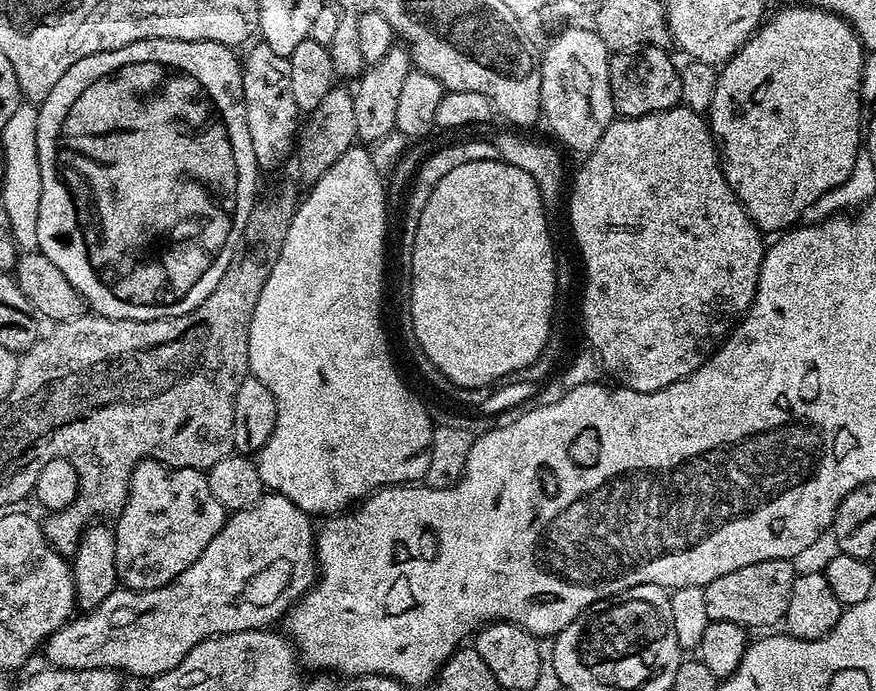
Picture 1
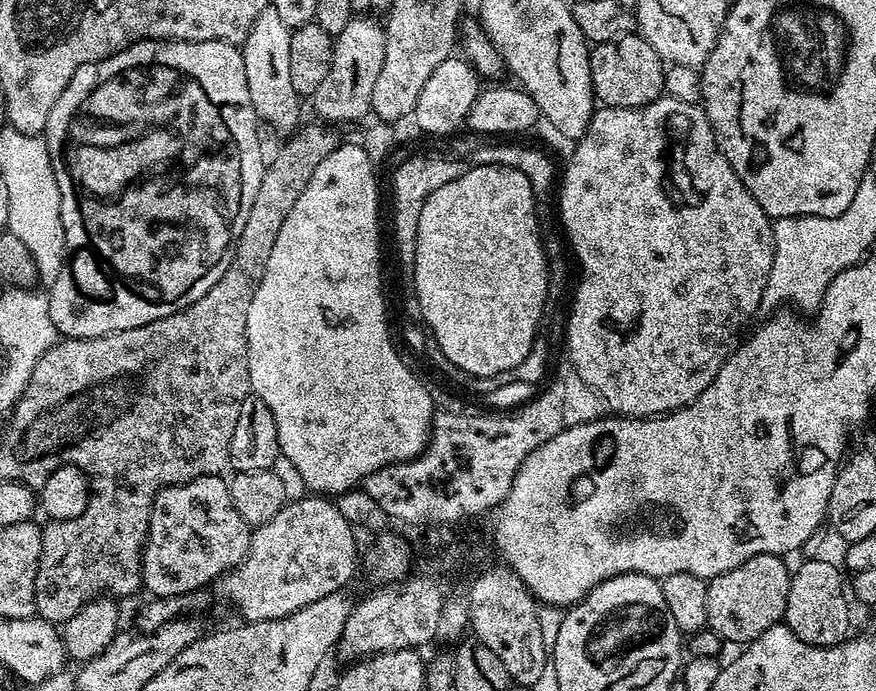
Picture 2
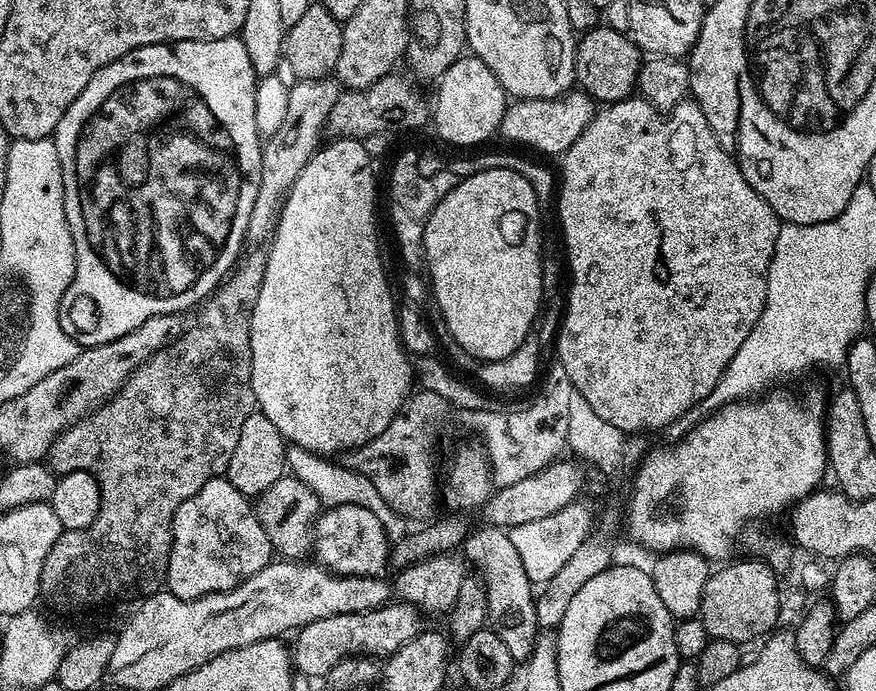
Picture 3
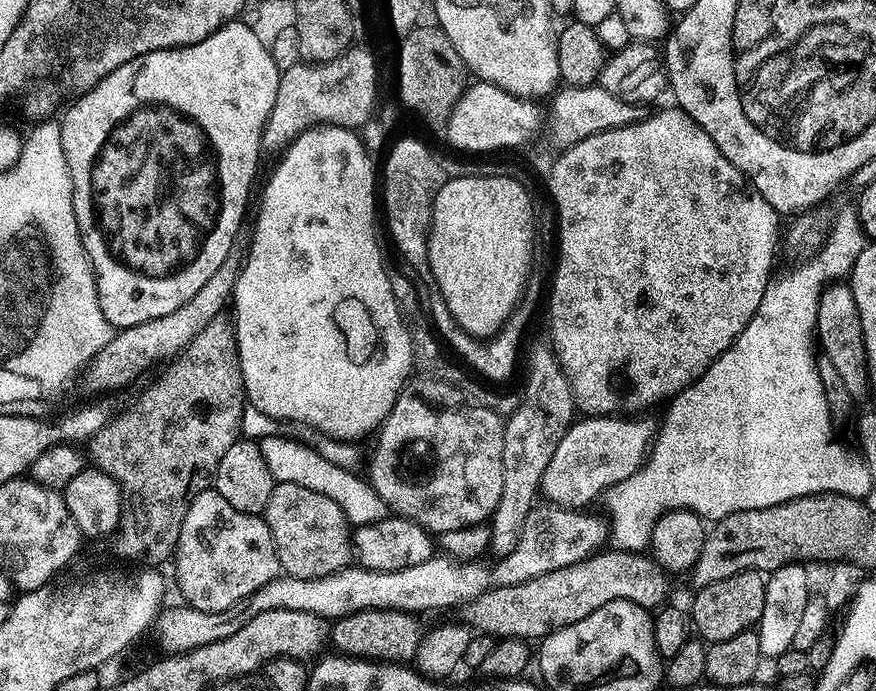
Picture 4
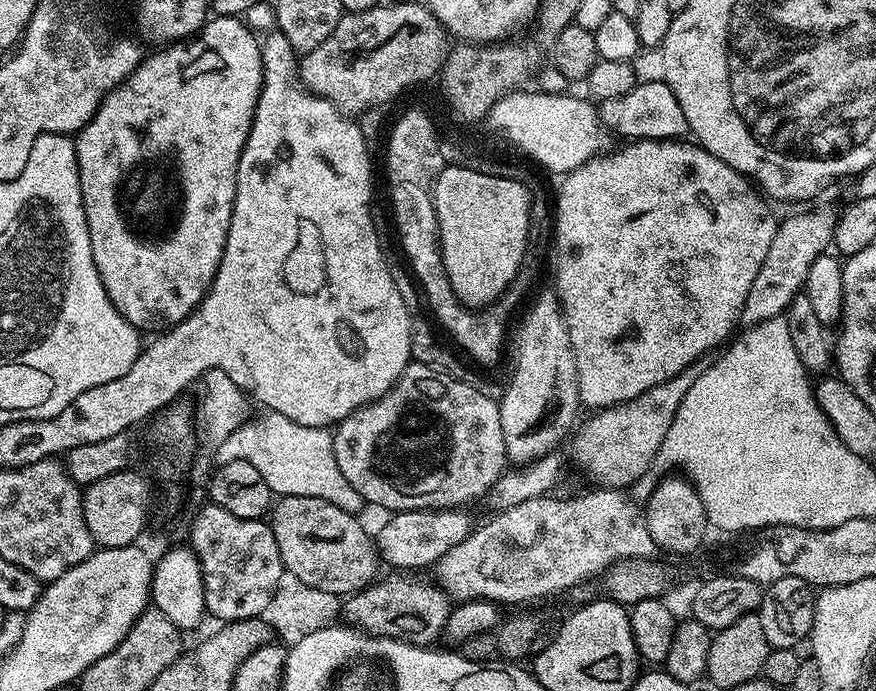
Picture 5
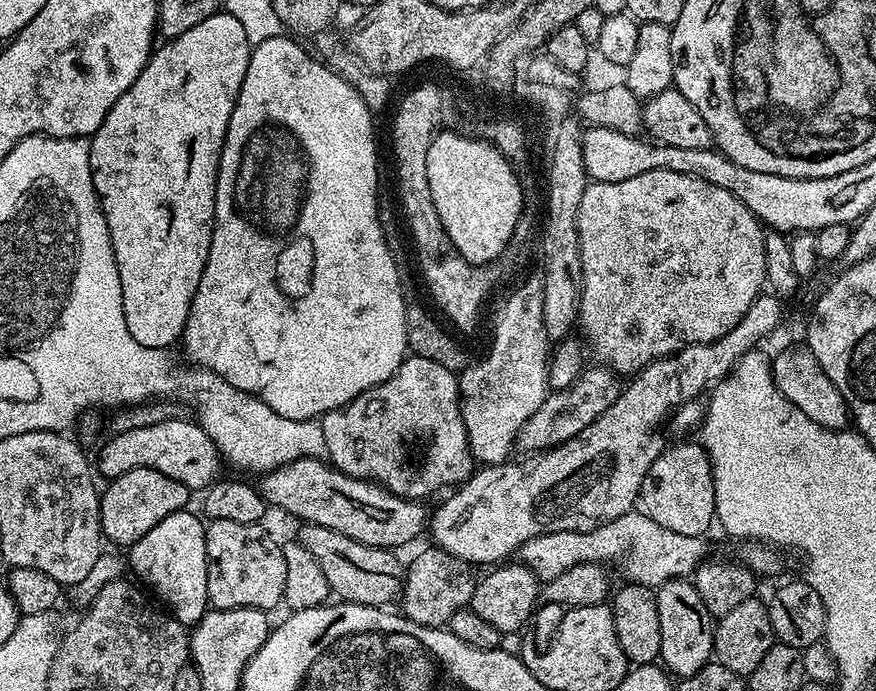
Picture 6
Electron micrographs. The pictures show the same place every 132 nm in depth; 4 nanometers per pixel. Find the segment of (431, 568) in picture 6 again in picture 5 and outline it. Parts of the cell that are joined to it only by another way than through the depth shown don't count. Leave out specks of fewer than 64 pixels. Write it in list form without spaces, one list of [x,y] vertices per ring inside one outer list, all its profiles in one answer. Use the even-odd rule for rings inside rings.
[[[420,574],[392,575],[396,576],[377,579],[362,591],[347,597],[343,601],[343,623],[369,634],[389,636],[411,644],[435,645],[444,635],[453,601],[435,579],[423,580]]]

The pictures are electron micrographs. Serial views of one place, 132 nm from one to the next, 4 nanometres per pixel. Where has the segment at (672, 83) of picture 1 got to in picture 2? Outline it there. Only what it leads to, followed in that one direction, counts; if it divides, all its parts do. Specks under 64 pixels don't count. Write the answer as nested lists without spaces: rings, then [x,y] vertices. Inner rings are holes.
[[[639,34],[619,36],[595,45],[589,51],[593,97],[605,108],[641,108],[665,95],[665,61]]]

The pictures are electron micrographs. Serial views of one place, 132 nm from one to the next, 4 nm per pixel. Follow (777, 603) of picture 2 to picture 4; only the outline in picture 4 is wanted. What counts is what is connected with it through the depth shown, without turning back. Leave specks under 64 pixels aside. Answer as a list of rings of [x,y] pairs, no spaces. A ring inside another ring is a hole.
[[[757,571],[739,572],[730,578],[722,578],[722,582],[714,582],[699,589],[692,600],[692,608],[690,607],[695,635],[708,644],[717,644],[726,638],[734,638],[734,634],[755,629],[762,618],[765,605],[765,581],[765,577]]]

